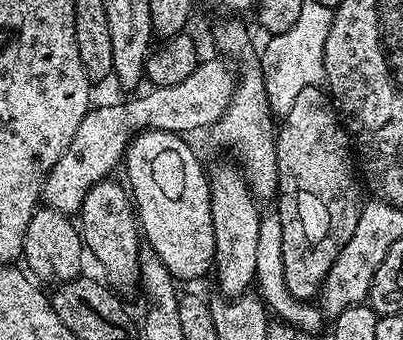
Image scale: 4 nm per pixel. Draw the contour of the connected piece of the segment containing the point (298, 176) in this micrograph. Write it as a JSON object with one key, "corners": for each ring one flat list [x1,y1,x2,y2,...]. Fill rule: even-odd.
{"corners":[[321,86,305,87,297,94,289,114,283,117,276,131,275,153,278,160,279,200,275,210,280,216,283,231,285,284,293,297,309,302,318,297,325,274,329,272,341,247,353,236,363,205,363,188,357,177,350,136,342,125,330,95]]}

